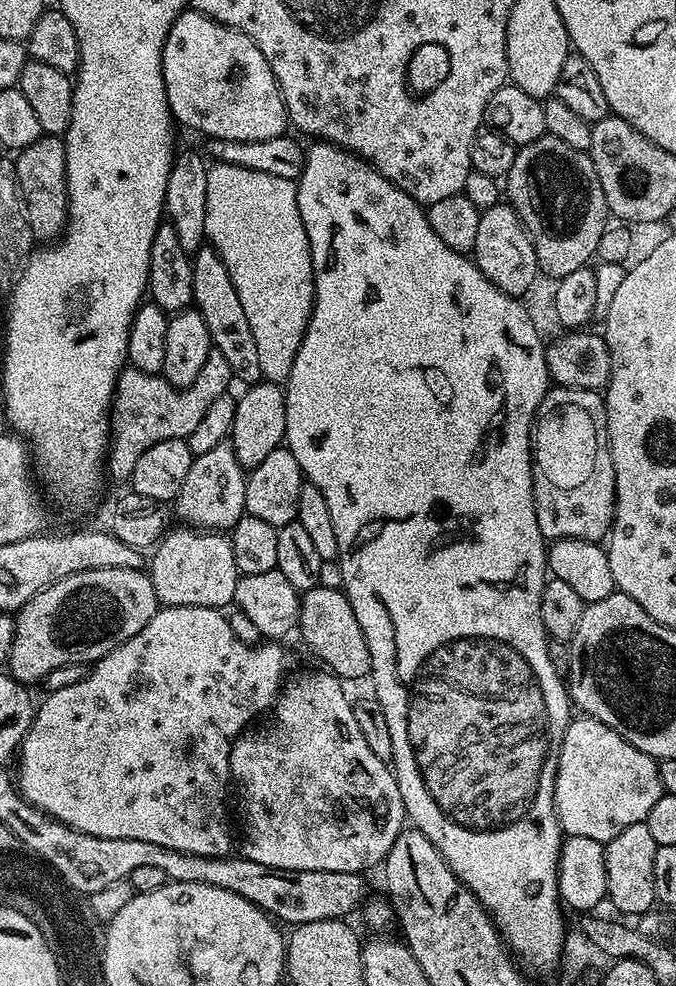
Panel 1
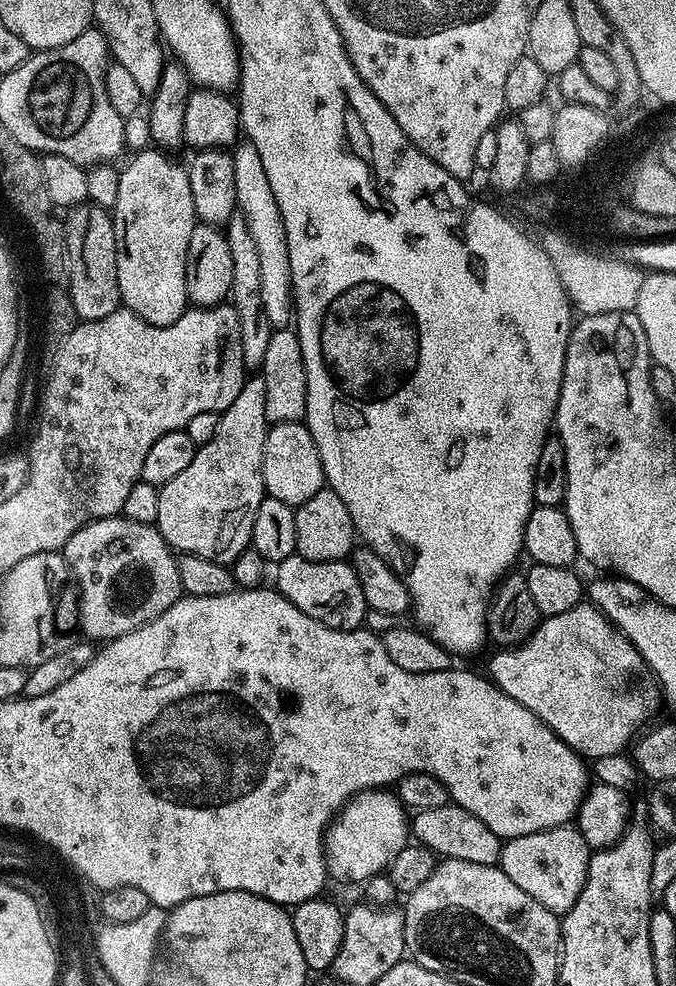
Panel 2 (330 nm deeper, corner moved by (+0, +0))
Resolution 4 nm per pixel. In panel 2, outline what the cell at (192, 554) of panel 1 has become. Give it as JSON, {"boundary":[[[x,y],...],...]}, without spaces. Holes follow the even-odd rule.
{"boundary":[[[258,374],[249,375],[238,398],[234,398],[232,405],[224,409],[214,438],[199,445],[190,466],[186,466],[182,474],[170,478],[170,482],[160,488],[158,518],[154,526],[160,531],[160,538],[165,545],[177,553],[200,556],[203,560],[214,560],[225,566],[231,565],[238,554],[249,547],[256,526],[256,511],[263,504],[266,495],[262,462],[269,427],[264,401],[264,380]]]}

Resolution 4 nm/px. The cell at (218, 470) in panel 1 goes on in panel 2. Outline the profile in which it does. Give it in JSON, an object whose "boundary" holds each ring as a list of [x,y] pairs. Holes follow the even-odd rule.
{"boundary":[[[239,210],[228,219],[224,233],[230,246],[230,254],[234,258],[230,306],[236,311],[238,318],[242,358],[245,369],[256,370],[259,369],[262,358],[266,358],[266,342],[270,342],[274,331],[262,306],[262,269],[258,267],[258,246],[250,234],[250,226],[246,226],[246,218]]]}

